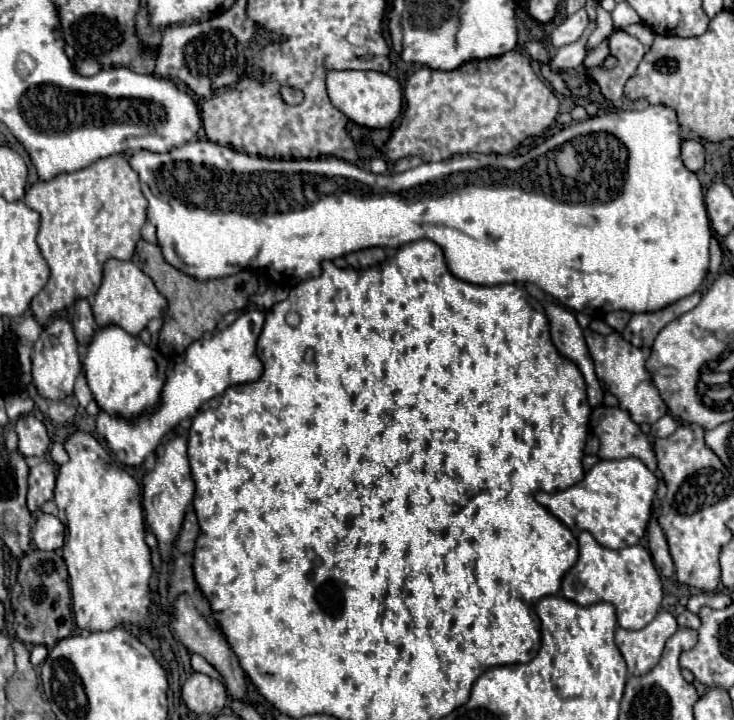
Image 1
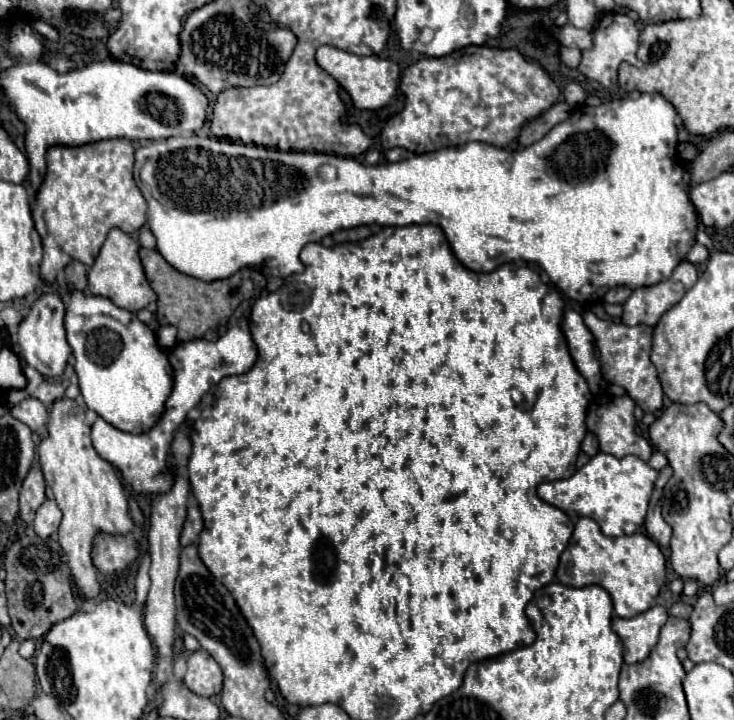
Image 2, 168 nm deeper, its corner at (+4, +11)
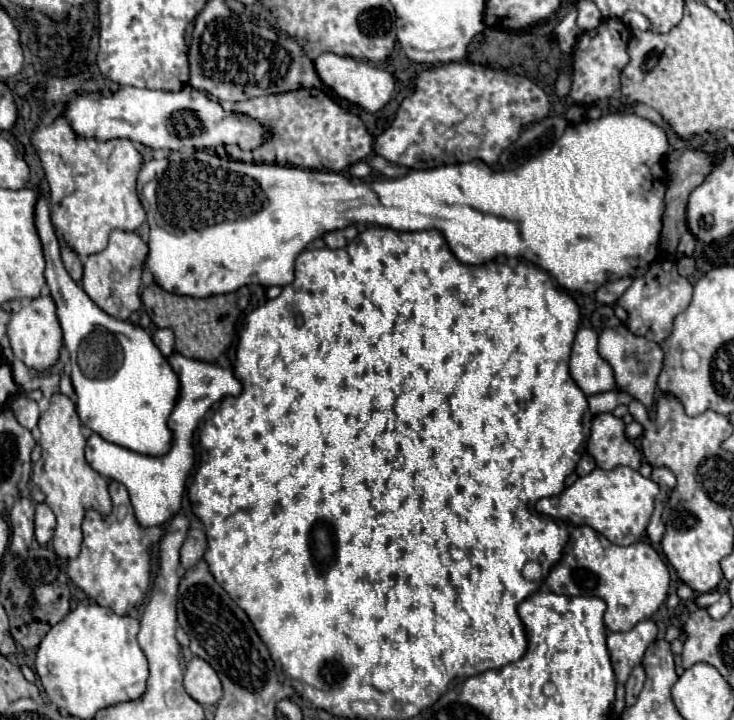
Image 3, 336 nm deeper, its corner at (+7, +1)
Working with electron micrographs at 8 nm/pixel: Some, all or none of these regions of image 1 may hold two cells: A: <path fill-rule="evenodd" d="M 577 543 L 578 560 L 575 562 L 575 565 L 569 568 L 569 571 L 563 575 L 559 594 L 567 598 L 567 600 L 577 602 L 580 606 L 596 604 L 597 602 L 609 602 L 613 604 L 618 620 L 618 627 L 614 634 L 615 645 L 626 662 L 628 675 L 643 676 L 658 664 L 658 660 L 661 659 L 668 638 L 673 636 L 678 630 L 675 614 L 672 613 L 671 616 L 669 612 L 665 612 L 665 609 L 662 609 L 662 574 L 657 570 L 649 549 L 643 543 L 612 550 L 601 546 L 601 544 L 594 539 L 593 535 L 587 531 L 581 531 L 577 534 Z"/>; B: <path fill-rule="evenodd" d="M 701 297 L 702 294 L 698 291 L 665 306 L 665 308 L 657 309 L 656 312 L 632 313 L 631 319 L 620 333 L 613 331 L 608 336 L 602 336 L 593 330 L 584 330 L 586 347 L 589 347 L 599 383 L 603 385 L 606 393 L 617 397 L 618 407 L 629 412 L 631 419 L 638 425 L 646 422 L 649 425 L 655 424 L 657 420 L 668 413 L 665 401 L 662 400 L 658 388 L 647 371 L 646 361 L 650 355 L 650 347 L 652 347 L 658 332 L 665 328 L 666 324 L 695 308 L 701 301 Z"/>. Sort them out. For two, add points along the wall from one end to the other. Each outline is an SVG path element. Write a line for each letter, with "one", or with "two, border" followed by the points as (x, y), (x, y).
A: two, border (661, 608), (653, 619), (642, 628), (626, 629), (618, 627)
B: two, border (620, 332), (625, 339), (634, 345), (649, 349)

